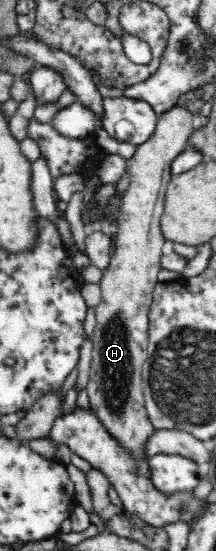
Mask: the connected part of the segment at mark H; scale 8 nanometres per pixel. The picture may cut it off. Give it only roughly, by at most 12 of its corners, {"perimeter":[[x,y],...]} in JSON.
{"perimeter":[[158,115],[128,163],[86,391],[137,461],[171,164],[197,115]]}

